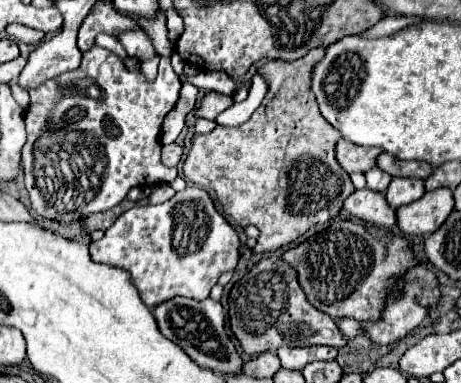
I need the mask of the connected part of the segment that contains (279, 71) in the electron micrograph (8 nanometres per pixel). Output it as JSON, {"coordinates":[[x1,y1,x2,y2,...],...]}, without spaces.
{"coordinates":[[321,46,309,50,309,54,295,62,283,64,273,60,261,66,259,72,267,78,267,94,253,116,237,128,225,128,217,124,215,130,205,136,195,134,193,148,183,162,185,178,197,186,211,186,211,190,219,196,227,216,235,218,235,222,243,228,255,224,261,230,255,252,275,252,303,236,309,228,337,218,343,202,355,192,349,176,335,160,335,142,341,138,341,134,321,116,311,90,313,70,323,56,325,48]]}

